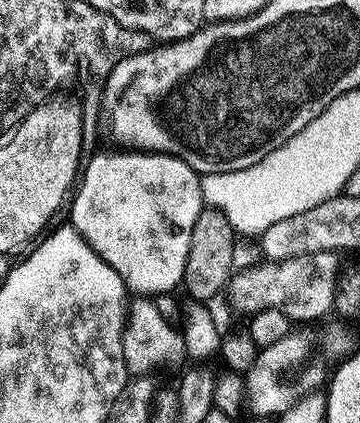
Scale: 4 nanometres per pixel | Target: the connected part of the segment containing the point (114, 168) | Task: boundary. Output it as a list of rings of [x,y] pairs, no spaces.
[[[142,150],[119,151],[123,152],[99,152],[91,161],[86,161],[85,167],[81,172],[81,179],[78,181],[77,187],[73,192],[73,198],[75,196],[75,201],[71,204],[71,220],[69,220],[70,227],[76,228],[81,234],[81,238],[85,238],[85,242],[91,247],[91,249],[99,255],[105,263],[109,266],[113,266],[113,270],[117,270],[117,274],[123,280],[123,284],[132,293],[174,293],[183,283],[183,271],[185,270],[185,262],[187,261],[187,255],[189,254],[189,242],[191,241],[191,235],[193,234],[193,226],[197,222],[197,218],[200,214],[203,213],[205,207],[203,203],[203,186],[200,173],[194,172],[184,160],[178,160],[175,156],[148,154]]]

